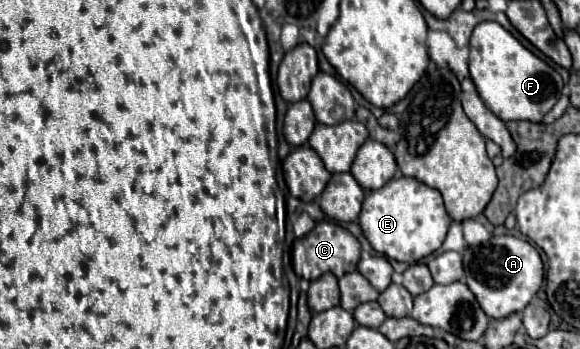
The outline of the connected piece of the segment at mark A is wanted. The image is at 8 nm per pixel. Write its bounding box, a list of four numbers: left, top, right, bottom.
[464,235,544,319]

